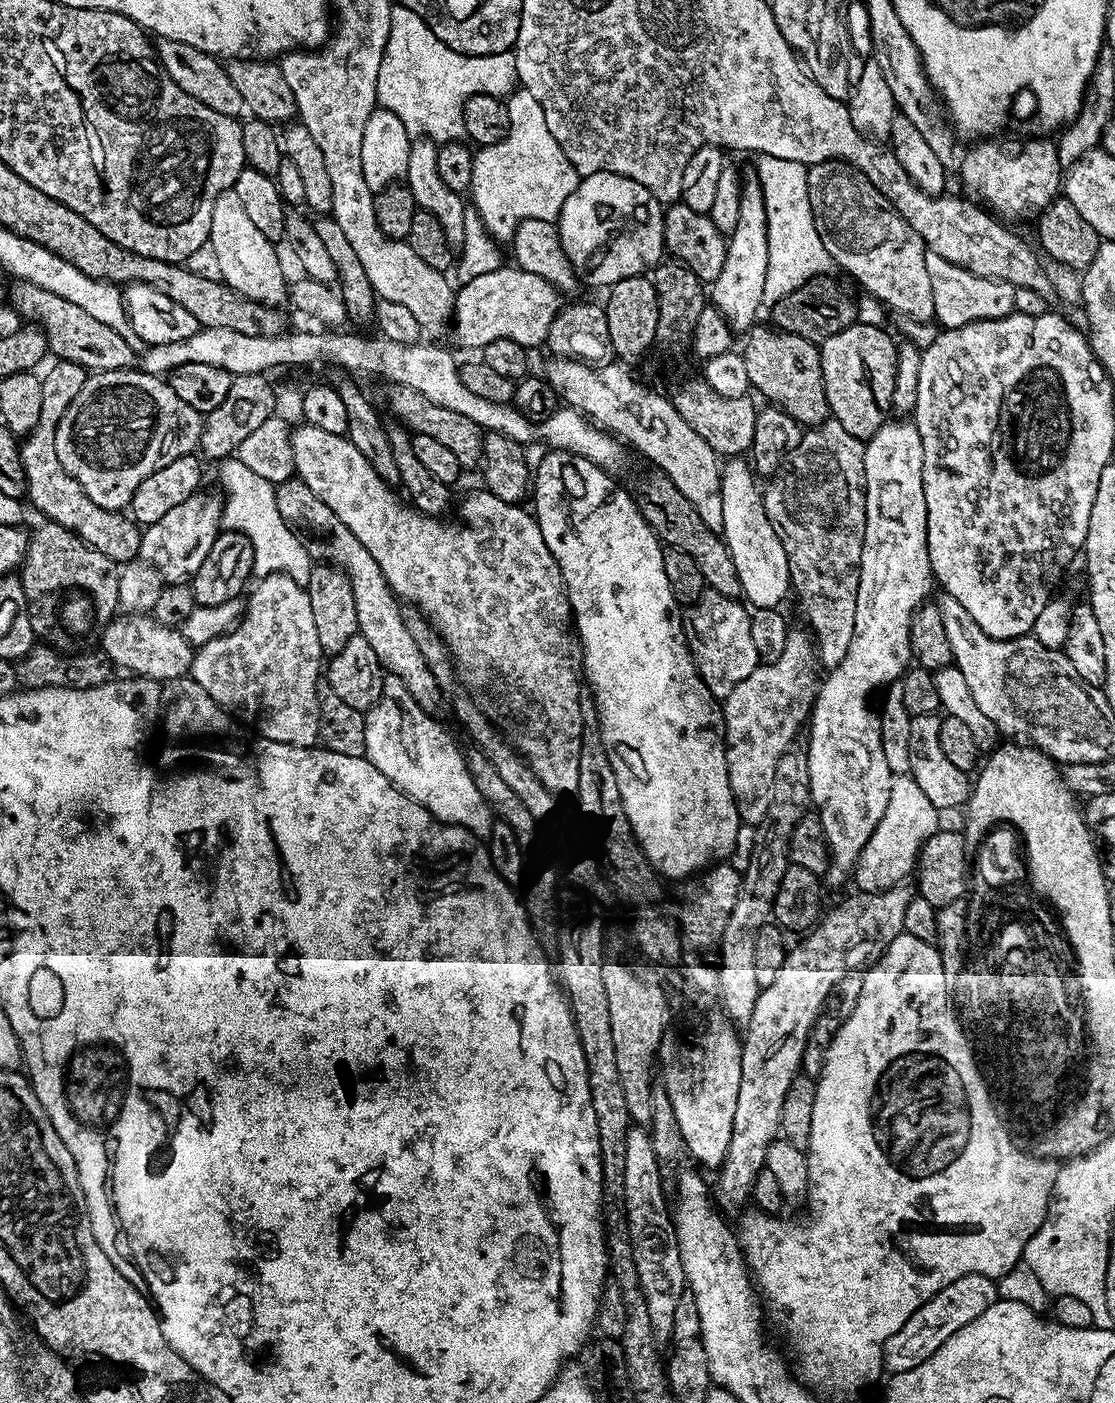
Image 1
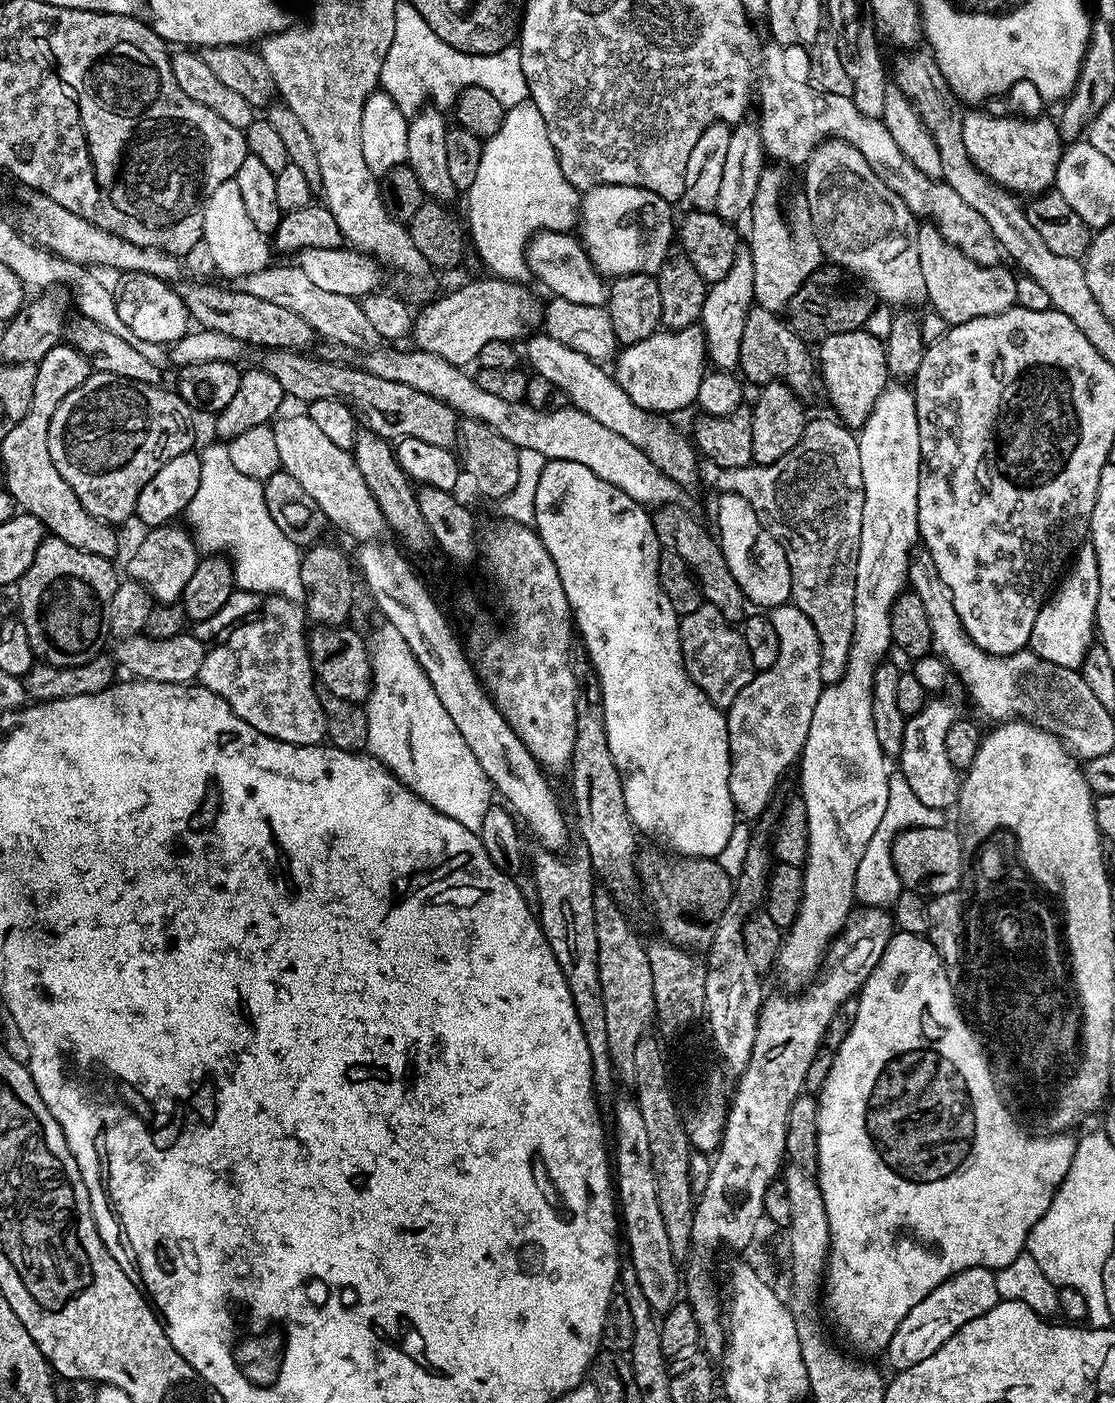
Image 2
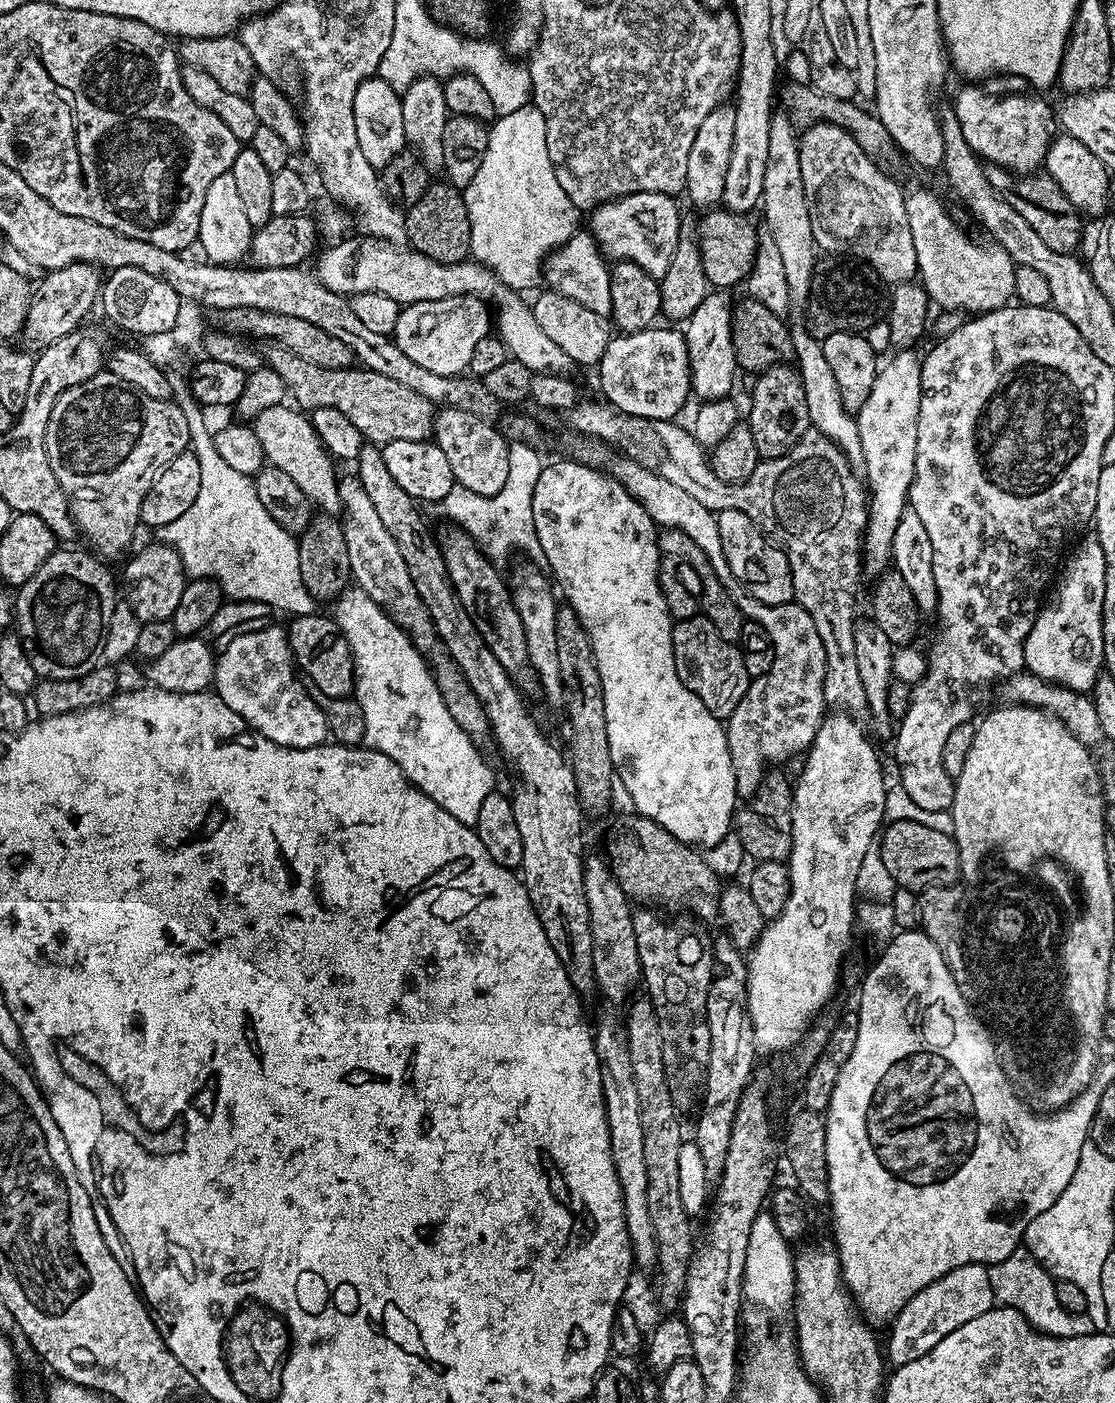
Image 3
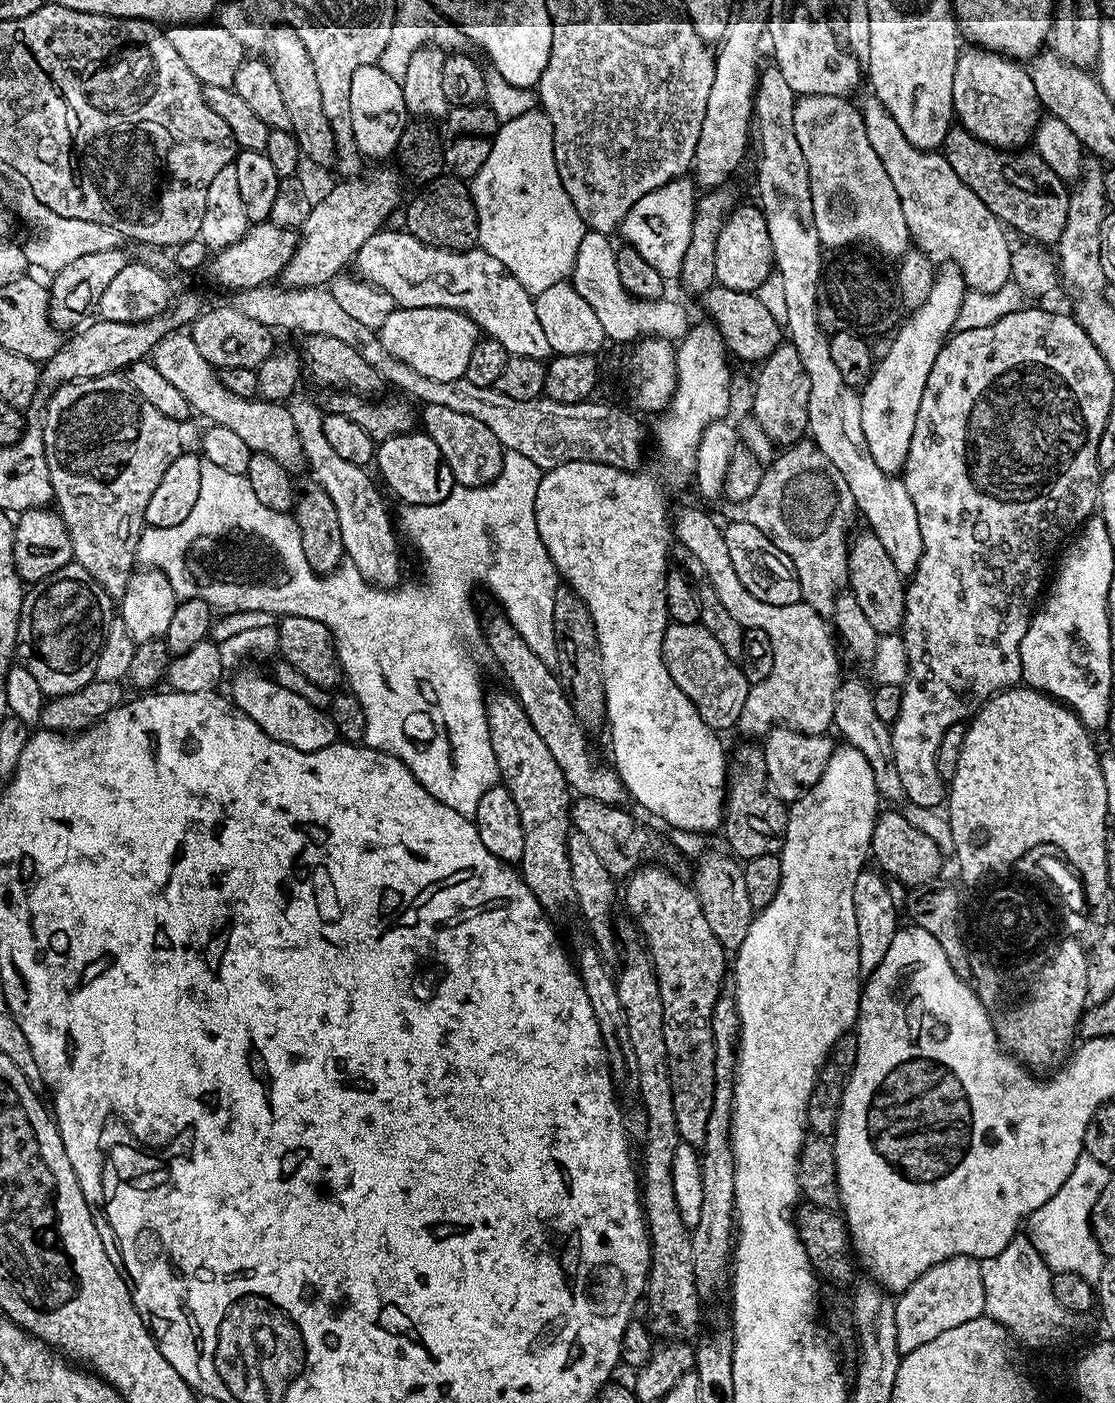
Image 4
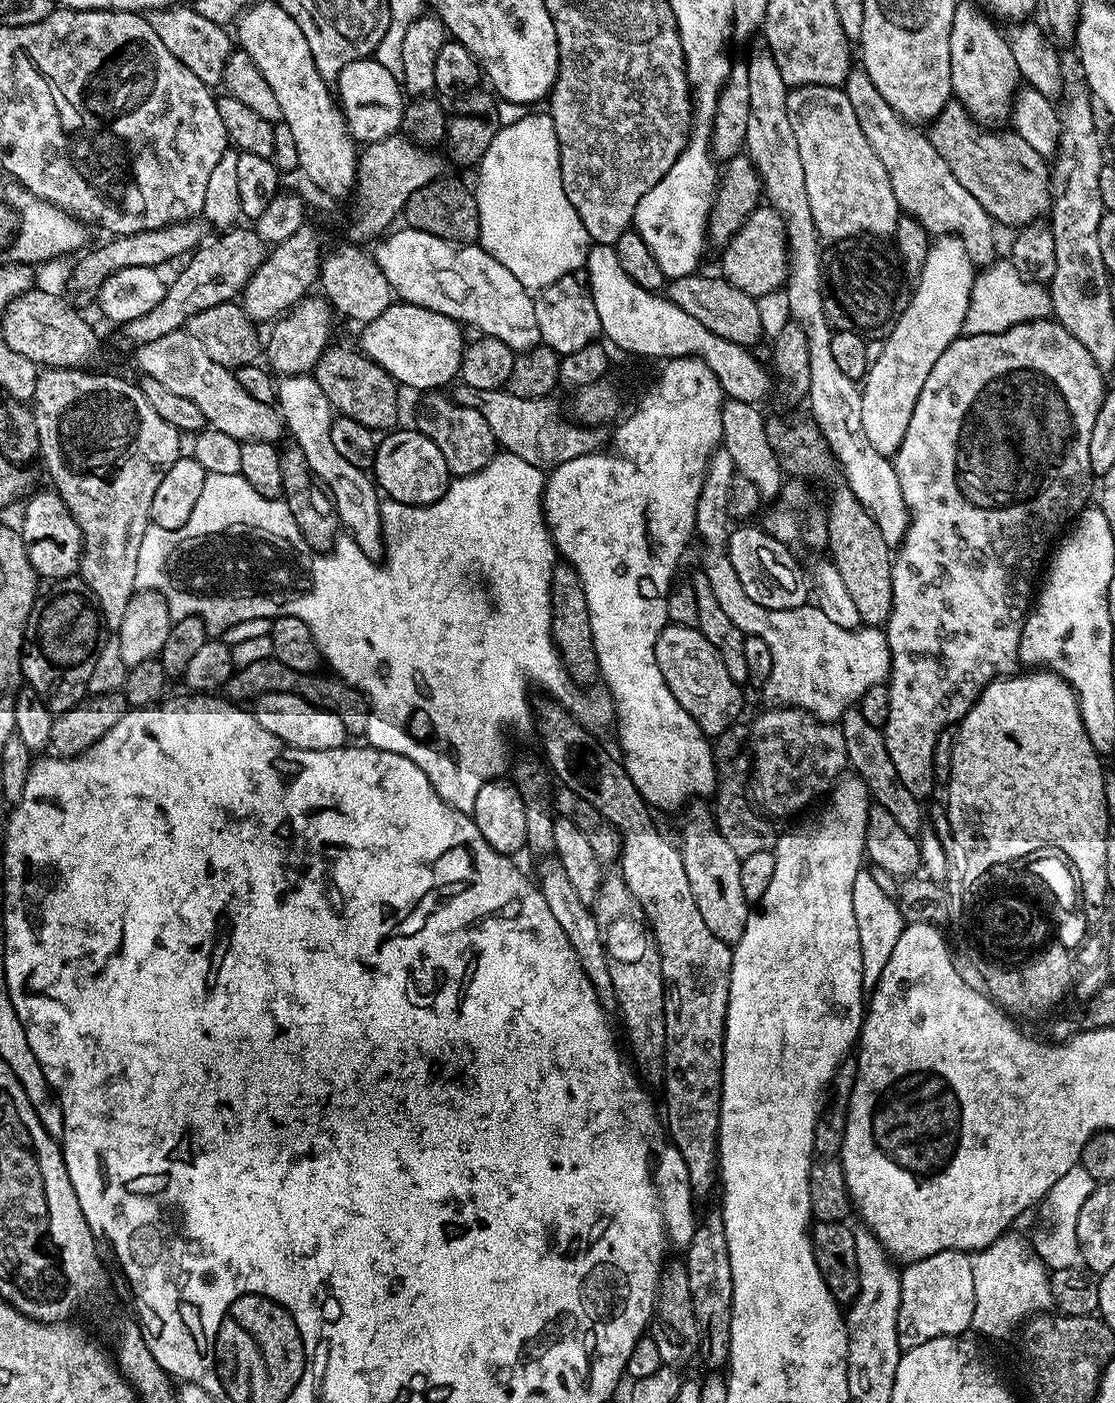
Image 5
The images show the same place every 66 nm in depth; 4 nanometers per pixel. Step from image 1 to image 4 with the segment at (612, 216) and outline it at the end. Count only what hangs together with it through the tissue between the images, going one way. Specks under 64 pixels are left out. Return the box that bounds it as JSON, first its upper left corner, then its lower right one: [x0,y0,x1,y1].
[618,178,697,282]

